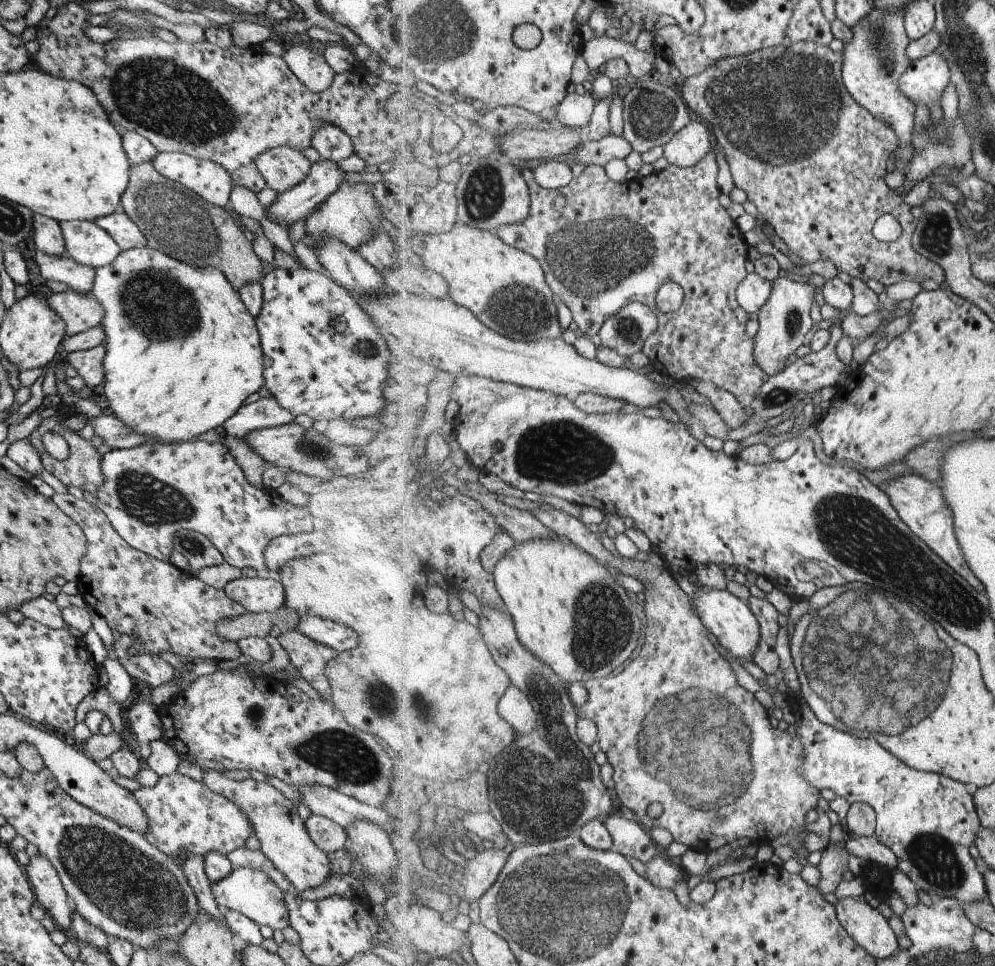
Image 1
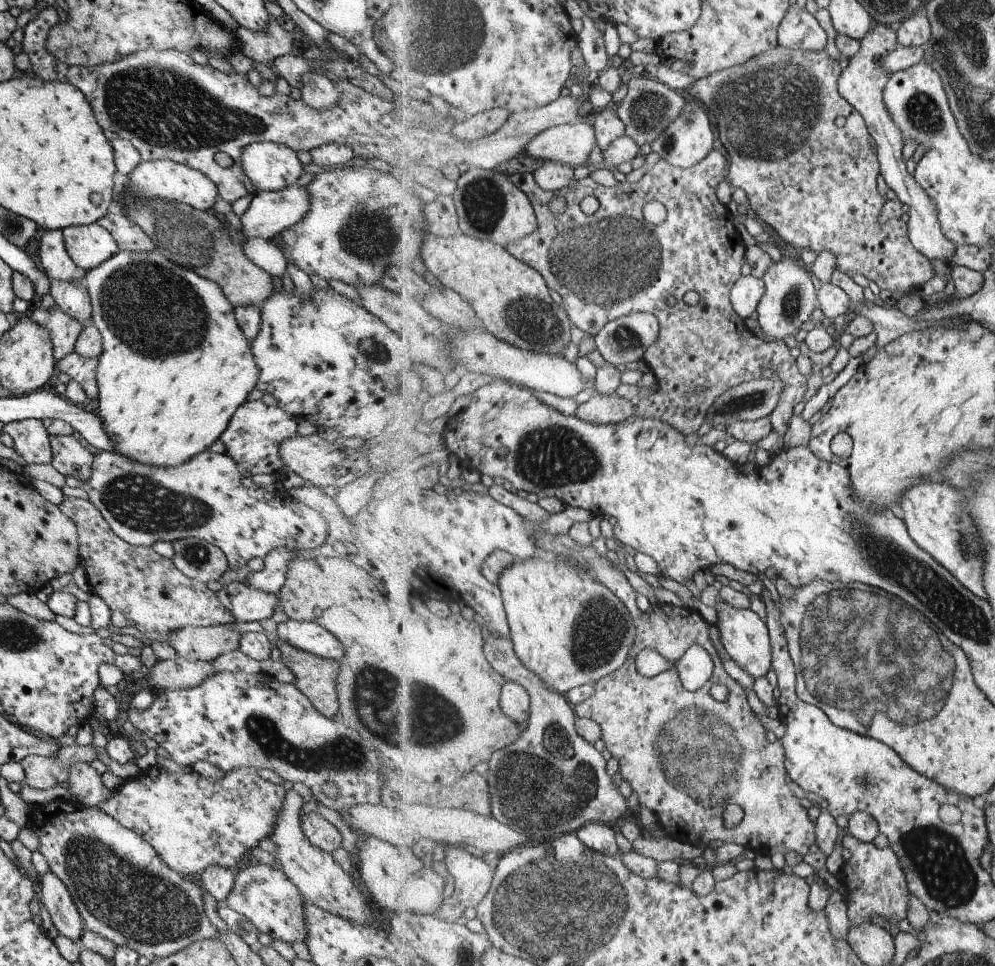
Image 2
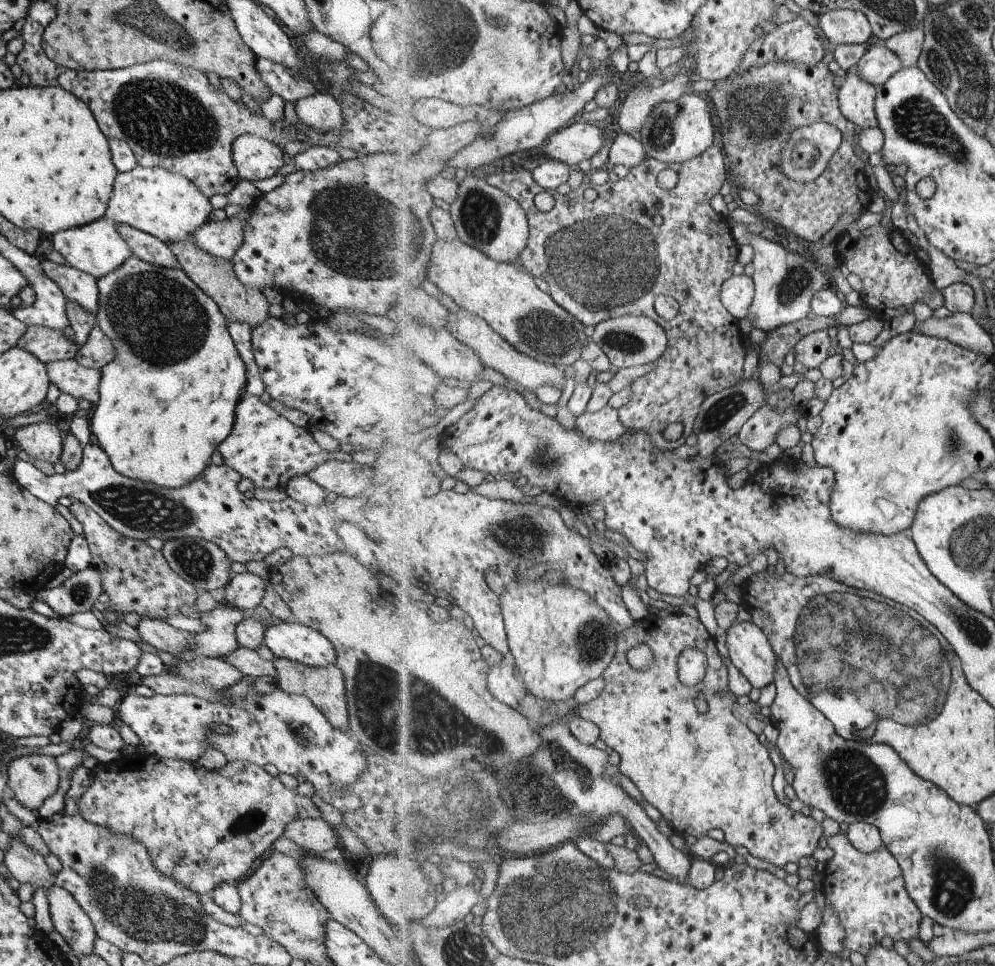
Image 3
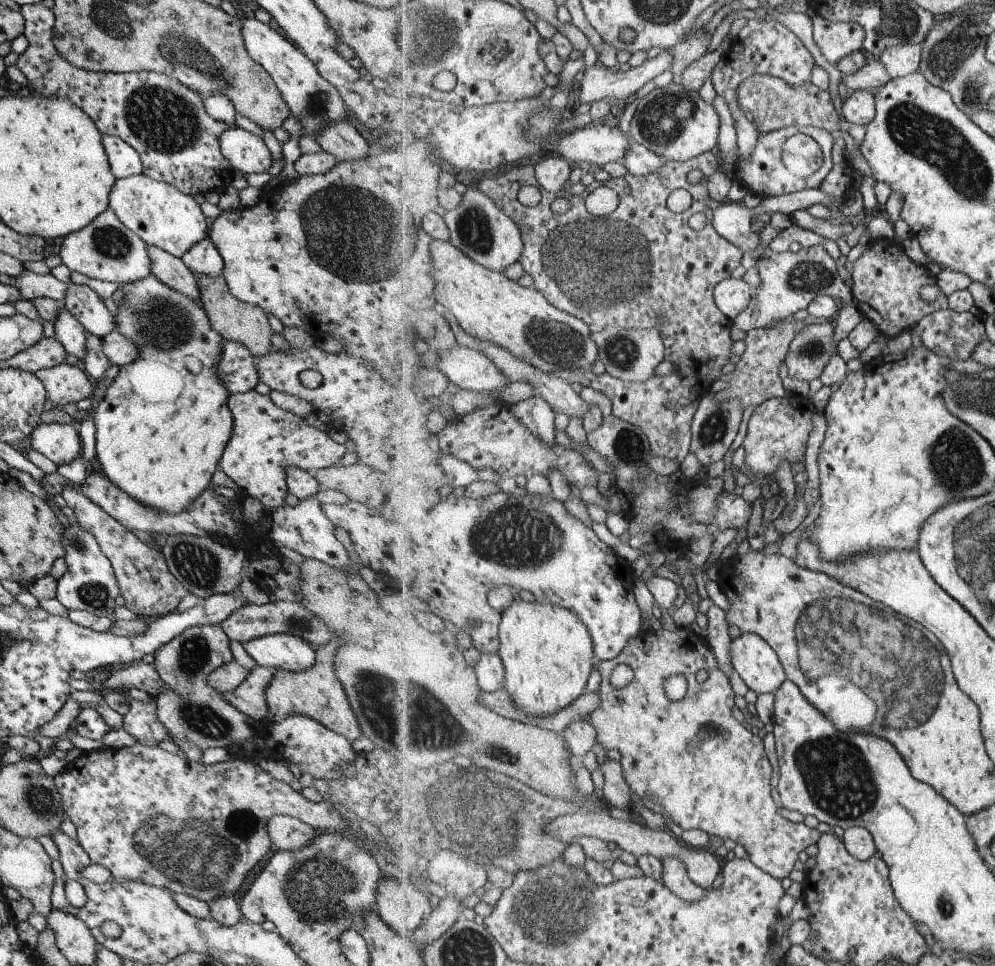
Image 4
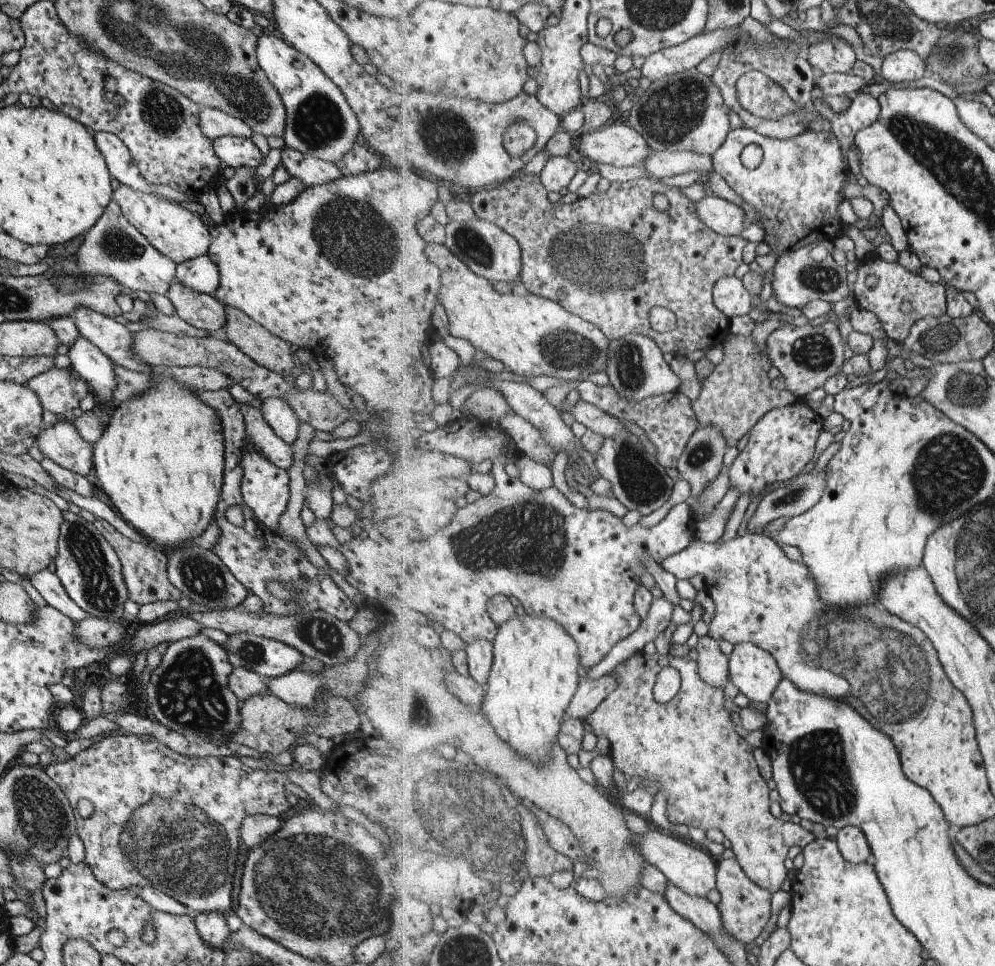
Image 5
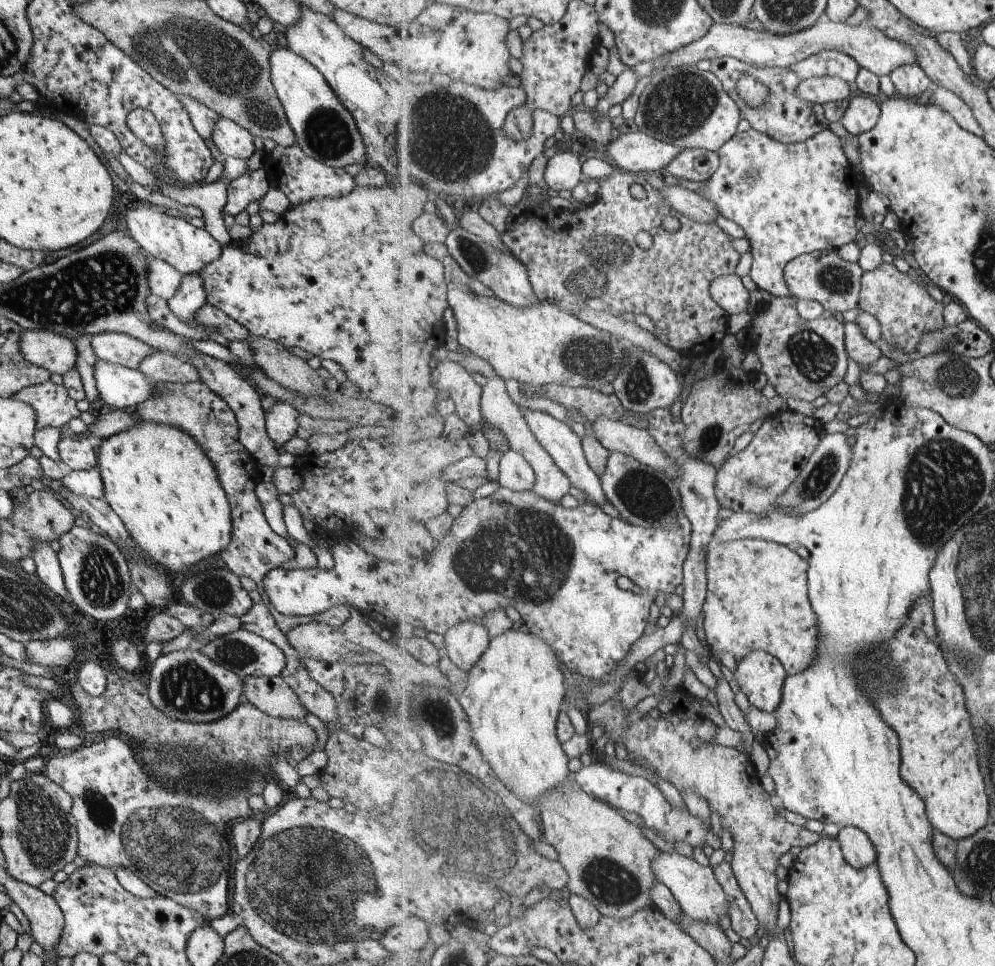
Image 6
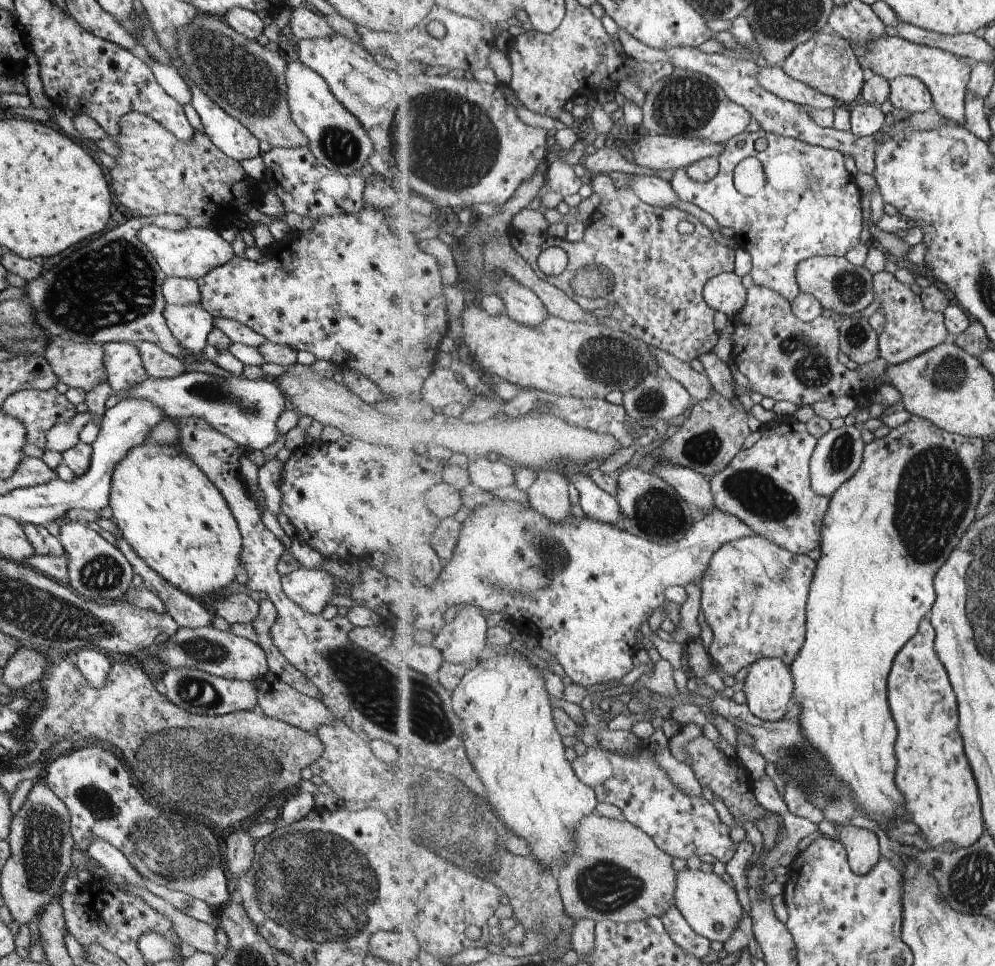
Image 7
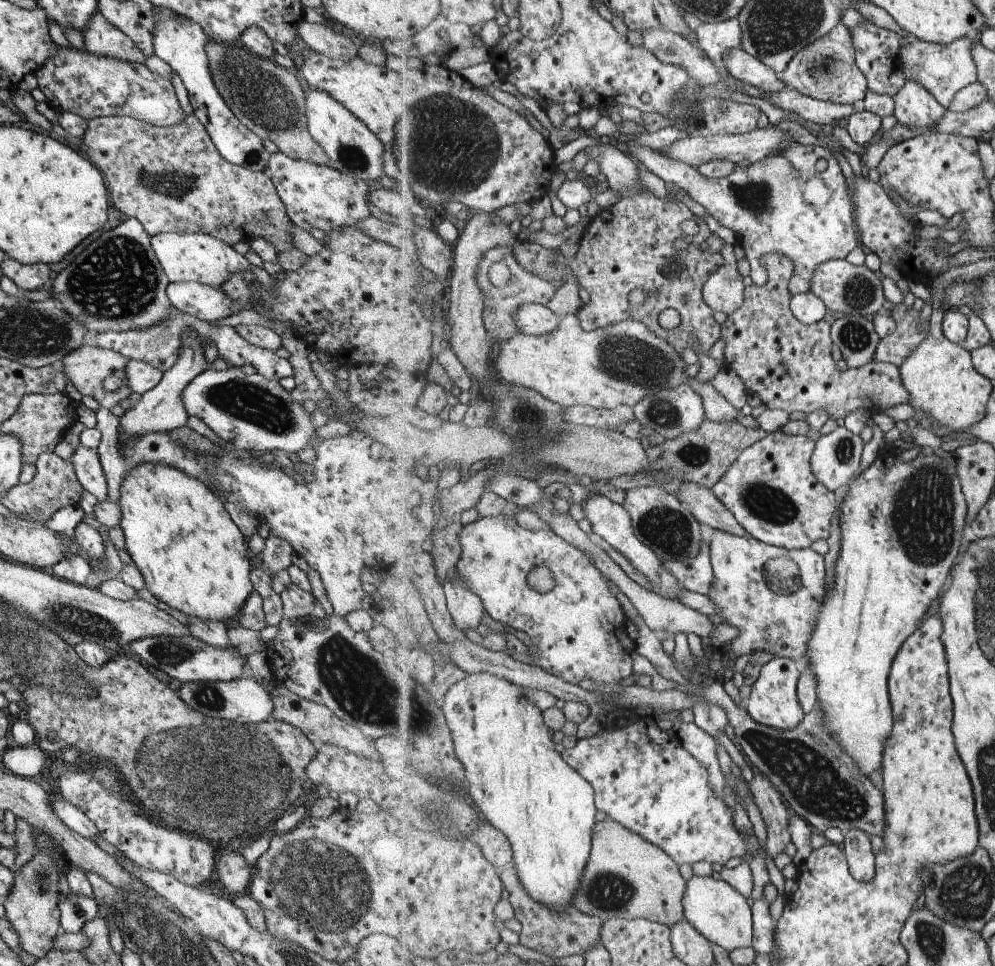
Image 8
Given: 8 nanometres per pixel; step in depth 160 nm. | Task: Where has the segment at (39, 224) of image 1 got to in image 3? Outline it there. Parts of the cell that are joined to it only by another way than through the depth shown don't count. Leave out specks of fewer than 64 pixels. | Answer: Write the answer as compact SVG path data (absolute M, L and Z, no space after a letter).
M48 259L40 262L47 278L50 278L67 301L76 302L85 312L96 313L98 288L96 280L85 271L67 264L57 264Z

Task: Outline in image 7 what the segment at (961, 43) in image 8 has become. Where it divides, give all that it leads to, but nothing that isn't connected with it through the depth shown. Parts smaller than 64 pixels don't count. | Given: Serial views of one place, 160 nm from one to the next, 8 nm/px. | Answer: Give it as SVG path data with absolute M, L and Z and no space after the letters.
M883 36L871 40L869 46L857 46L849 40L858 55L862 68L868 74L883 76L891 82L899 76L913 76L919 78L932 93L936 112L941 112L952 122L965 125L966 120L966 92L971 80L974 62L963 58L963 55L953 54L949 50L938 47L929 47L918 43L909 42L901 37Z

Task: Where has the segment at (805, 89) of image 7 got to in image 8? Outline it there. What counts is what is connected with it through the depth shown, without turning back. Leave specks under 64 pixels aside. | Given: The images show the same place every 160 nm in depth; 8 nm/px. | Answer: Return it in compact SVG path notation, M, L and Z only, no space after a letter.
M742 47L731 49L723 62L731 76L764 93L779 94L788 88L775 70L748 54Z

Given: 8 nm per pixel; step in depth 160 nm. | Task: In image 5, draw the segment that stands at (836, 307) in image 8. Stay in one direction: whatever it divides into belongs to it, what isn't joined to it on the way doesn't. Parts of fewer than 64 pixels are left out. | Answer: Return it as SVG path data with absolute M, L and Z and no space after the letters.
M826 240L811 243L799 250L789 251L777 259L768 279L771 282L773 296L786 307L802 309L810 302L822 300L835 304L849 296L847 268L839 266L833 258L833 241Z

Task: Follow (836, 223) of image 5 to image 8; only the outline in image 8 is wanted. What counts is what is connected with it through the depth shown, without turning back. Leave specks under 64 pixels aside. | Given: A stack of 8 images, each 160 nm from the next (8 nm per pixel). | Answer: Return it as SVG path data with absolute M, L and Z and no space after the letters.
M794 142L779 154L765 158L763 162L741 164L731 176L721 179L708 178L695 166L669 158L643 144L623 145L623 148L635 161L641 162L665 184L686 191L694 201L705 208L707 214L735 233L736 241L744 249L746 258L751 264L750 277L756 286L768 284L769 276L767 270L763 268L763 258L771 252L785 254L793 260L795 272L790 282L790 292L795 296L812 291L814 276L819 266L832 259L845 259L855 248L861 246L855 220L854 196L847 186L847 178L843 176L839 160L829 148L805 146Z

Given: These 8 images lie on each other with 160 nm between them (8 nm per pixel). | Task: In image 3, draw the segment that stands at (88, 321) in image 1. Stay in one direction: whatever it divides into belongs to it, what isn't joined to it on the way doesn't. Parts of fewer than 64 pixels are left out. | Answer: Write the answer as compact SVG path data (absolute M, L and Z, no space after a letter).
M43 326L27 327L21 338L20 347L44 365L74 359L78 350L77 344L66 338L62 331Z

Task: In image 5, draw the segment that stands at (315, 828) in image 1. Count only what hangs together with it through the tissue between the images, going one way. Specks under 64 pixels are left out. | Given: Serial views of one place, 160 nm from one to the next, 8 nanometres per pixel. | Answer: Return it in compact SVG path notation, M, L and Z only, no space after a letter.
M261 813L246 816L239 827L240 840L249 850L254 849L267 837L275 834L282 822L283 818L280 816L262 815Z

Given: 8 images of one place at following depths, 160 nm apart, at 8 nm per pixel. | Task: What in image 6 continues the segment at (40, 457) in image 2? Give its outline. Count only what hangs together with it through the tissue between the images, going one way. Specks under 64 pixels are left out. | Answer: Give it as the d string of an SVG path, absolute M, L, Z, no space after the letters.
M85 436L80 440L60 438L57 443L57 452L60 463L66 470L86 471L96 466L93 442Z

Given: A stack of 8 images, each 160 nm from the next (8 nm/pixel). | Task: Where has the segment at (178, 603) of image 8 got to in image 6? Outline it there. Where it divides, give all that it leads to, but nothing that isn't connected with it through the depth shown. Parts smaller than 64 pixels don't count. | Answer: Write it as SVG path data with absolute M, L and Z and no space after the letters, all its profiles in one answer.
M138 418L136 423L133 423L133 426L130 426L127 430L112 434L100 442L100 447L96 454L96 466L102 482L102 498L120 518L135 546L155 566L160 566L162 569L169 570L169 572L179 574L185 568L189 570L190 564L197 564L202 558L218 554L224 546L227 546L230 537L230 508L226 494L219 484L214 464L195 442L195 439L183 432L179 427Z

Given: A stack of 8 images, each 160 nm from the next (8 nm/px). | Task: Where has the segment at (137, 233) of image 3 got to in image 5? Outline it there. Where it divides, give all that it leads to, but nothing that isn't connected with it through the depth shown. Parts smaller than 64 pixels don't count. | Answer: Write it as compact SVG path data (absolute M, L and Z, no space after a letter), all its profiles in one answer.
M173 279L165 296L170 300L174 312L183 322L201 330L217 330L224 326L227 315L213 295L195 292Z

